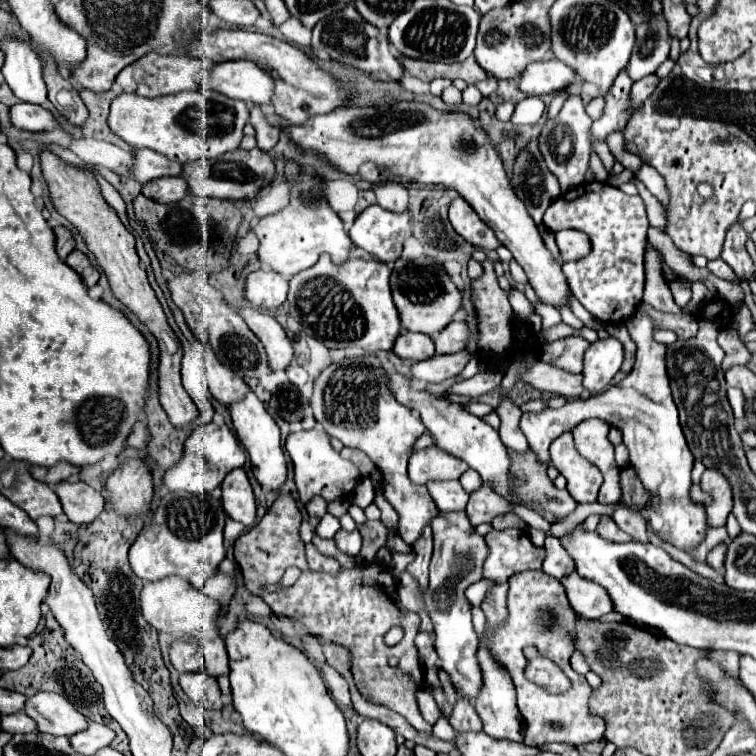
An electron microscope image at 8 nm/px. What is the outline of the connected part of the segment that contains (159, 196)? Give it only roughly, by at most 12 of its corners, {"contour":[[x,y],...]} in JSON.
{"contour":[[184,178],[148,182],[142,194],[160,204],[180,202],[188,194]]}

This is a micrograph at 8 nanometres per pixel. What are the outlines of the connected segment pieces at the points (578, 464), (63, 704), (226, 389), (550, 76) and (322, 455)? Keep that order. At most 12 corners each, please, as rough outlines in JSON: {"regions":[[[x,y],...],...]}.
{"regions":[[[570,432],[550,446],[554,468],[578,504],[594,504],[602,474]],[[38,692],[22,710],[38,732],[72,736],[86,718],[60,694]],[[206,344],[210,392],[218,402],[232,404],[248,392],[240,376],[218,362]],[[560,60],[530,64],[518,88],[532,96],[554,94],[576,80]],[[322,428],[286,438],[300,500],[348,498],[360,480]]]}

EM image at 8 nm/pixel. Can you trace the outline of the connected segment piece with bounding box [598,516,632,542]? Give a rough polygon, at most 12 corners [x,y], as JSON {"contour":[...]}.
{"contour":[[602,516],[598,532],[604,540],[632,540],[614,524],[610,516]]}

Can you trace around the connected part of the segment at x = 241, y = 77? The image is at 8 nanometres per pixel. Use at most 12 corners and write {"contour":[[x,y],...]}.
{"contour":[[254,62],[216,64],[206,78],[224,96],[272,104],[276,80]]}

